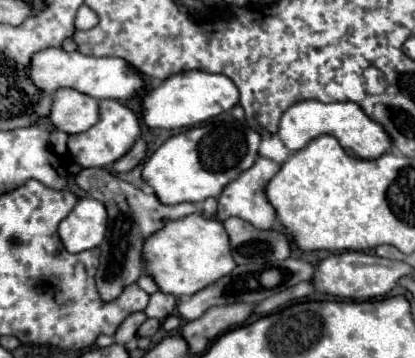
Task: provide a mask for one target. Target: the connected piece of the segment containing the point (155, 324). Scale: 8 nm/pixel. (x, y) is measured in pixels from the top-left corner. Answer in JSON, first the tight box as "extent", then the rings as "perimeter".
{"extent":[138,318,162,336],"perimeter":[[[148,318],[142,326],[140,326],[140,330],[138,330],[138,336],[154,336],[158,330],[160,330],[160,326],[162,326],[162,320],[156,320],[156,318]]]}

